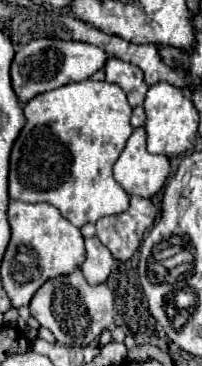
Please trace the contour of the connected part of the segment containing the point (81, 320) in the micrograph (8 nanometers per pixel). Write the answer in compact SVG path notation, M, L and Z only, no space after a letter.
M74 270L70 276L58 276L48 280L30 302L32 316L40 326L48 328L58 344L66 346L88 346L98 340L102 330L114 322L114 296L106 284L90 286L80 270Z

